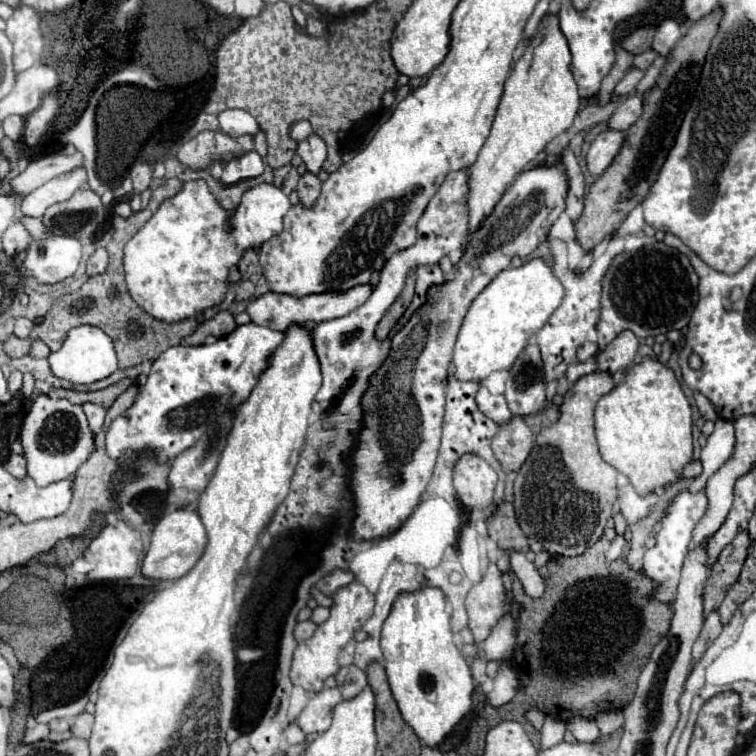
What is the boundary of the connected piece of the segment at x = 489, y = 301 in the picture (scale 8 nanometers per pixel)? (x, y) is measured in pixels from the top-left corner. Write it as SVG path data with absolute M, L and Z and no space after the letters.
M540 257L498 273L474 299L464 317L454 345L454 377L460 381L484 381L494 371L510 369L516 357L526 349L530 337L536 335L558 309L564 295L566 291L554 275L554 269Z

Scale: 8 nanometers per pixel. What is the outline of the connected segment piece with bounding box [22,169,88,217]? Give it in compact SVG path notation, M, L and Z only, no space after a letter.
M74 169L60 177L50 179L46 185L28 193L22 201L22 213L28 217L42 217L44 211L60 201L68 201L78 189L86 185L86 169Z

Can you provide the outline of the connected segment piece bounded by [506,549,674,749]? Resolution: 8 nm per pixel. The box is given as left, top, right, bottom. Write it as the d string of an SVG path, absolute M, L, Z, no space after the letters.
M588 549L588 553L580 557L554 557L540 573L546 579L546 591L542 599L530 599L524 595L520 583L514 577L514 599L522 603L522 615L518 619L518 651L514 653L514 667L522 667L526 671L522 675L522 685L518 697L506 705L514 707L512 719L522 721L528 731L534 747L540 749L540 733L526 719L526 711L530 707L540 709L552 717L570 719L570 717L586 717L594 719L598 713L608 709L622 709L634 699L638 673L644 669L652 649L658 645L662 637L670 631L670 621L674 609L670 603L662 603L654 597L658 583L654 583L644 571L634 571L624 559L616 559L606 563L600 557L600 551Z

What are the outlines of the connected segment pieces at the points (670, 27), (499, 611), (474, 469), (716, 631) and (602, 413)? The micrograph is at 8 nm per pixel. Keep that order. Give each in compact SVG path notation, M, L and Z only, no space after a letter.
M664 21L664 23L658 27L658 33L654 35L654 45L652 45L652 49L654 49L660 57L668 57L680 37L682 37L682 27L678 27L676 21Z
M490 563L484 579L468 593L466 609L470 617L468 625L476 643L486 641L498 621L510 613L510 605L506 603L506 589L502 583L502 571L496 563Z
M466 455L458 461L454 469L454 487L460 501L468 509L486 509L494 503L498 475L480 457Z
M712 611L706 621L704 621L704 627L702 627L702 633L696 641L696 647L694 647L694 661L700 659L700 655L706 651L706 647L720 635L722 631L722 623L720 623L720 615L718 611Z
M648 357L632 365L626 373L626 381L616 385L608 395L604 395L598 401L594 425L602 459L610 463L614 469L618 469L622 475L626 475L636 493L642 497L654 493L656 489L662 489L664 485L680 481L684 467L692 461L692 407L684 397L682 387L676 381L672 369L656 359Z

